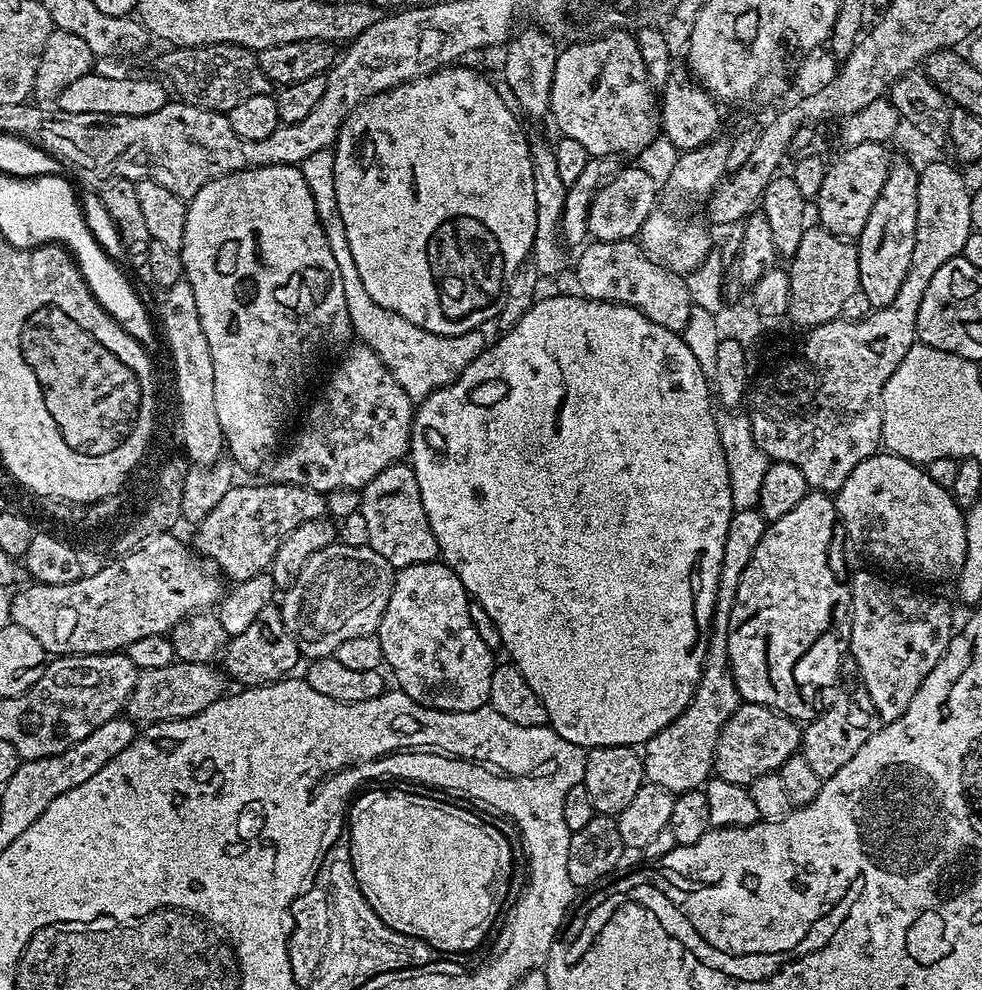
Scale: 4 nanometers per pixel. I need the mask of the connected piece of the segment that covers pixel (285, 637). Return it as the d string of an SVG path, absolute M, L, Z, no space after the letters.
M337 542L318 550L318 554L314 554L310 562L302 566L302 574L298 574L296 581L283 593L284 601L280 604L280 612L275 606L262 609L246 630L229 639L228 647L222 653L223 671L231 679L233 676L240 686L274 684L277 680L295 673L292 671L300 660L300 652L308 656L307 658L330 656L349 638L373 635L382 622L386 602L390 602L393 575L392 565L373 548L367 546L359 548L356 544Z

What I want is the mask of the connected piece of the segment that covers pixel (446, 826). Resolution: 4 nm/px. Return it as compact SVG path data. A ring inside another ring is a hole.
M372 778L363 785L362 790L357 791L351 797L346 808L346 816L347 812L348 860L352 863L350 874L354 878L358 878L360 886L364 886L364 904L366 904L366 908L370 912L372 910L376 912L378 922L384 926L384 930L388 930L388 932L392 932L392 934L396 934L404 940L410 940L410 936L406 936L406 932L414 932L414 942L416 942L416 934L420 934L420 938L424 934L426 936L426 950L432 952L432 946L434 946L441 965L450 966L450 948L460 944L460 940L462 940L462 936L466 934L468 928L476 926L484 918L488 918L490 922L498 922L498 918L506 918L518 895L518 886L525 883L526 857L524 855L524 845L515 824L512 823L511 819L477 806L471 799L461 798L459 795L441 790L436 786L418 784L408 778Z

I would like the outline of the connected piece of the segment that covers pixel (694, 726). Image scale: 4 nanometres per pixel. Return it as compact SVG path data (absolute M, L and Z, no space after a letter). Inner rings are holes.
M757 507L733 511L730 527L726 530L726 546L722 550L722 570L718 578L718 594L714 598L712 633L708 636L704 669L696 684L696 693L686 710L674 718L674 722L658 730L654 738L642 745L645 781L654 786L662 786L670 793L679 794L700 788L713 775L720 731L730 714L734 714L734 710L738 710L742 703L728 661L730 610L734 610L734 597L738 595L738 582L742 582L742 570L746 570L768 526L769 521L764 519Z

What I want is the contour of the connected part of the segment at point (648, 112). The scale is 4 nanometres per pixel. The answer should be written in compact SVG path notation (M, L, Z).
M609 30L602 36L567 45L567 47L559 53L557 58L557 65L554 66L553 86L550 90L550 116L556 119L557 126L561 128L559 131L563 133L563 135L574 138L574 142L582 142L582 146L586 146L589 157L592 158L621 158L620 156L626 155L627 152L640 152L643 148L650 147L652 139L658 136L658 133L661 131L660 113L658 111L657 93L656 96L652 93L655 92L653 85L649 84L647 79L641 78L639 75L637 75L638 77L632 76L635 72L637 72L637 74L643 73L643 70L644 63L642 62L642 54L636 45L636 37L628 30Z

